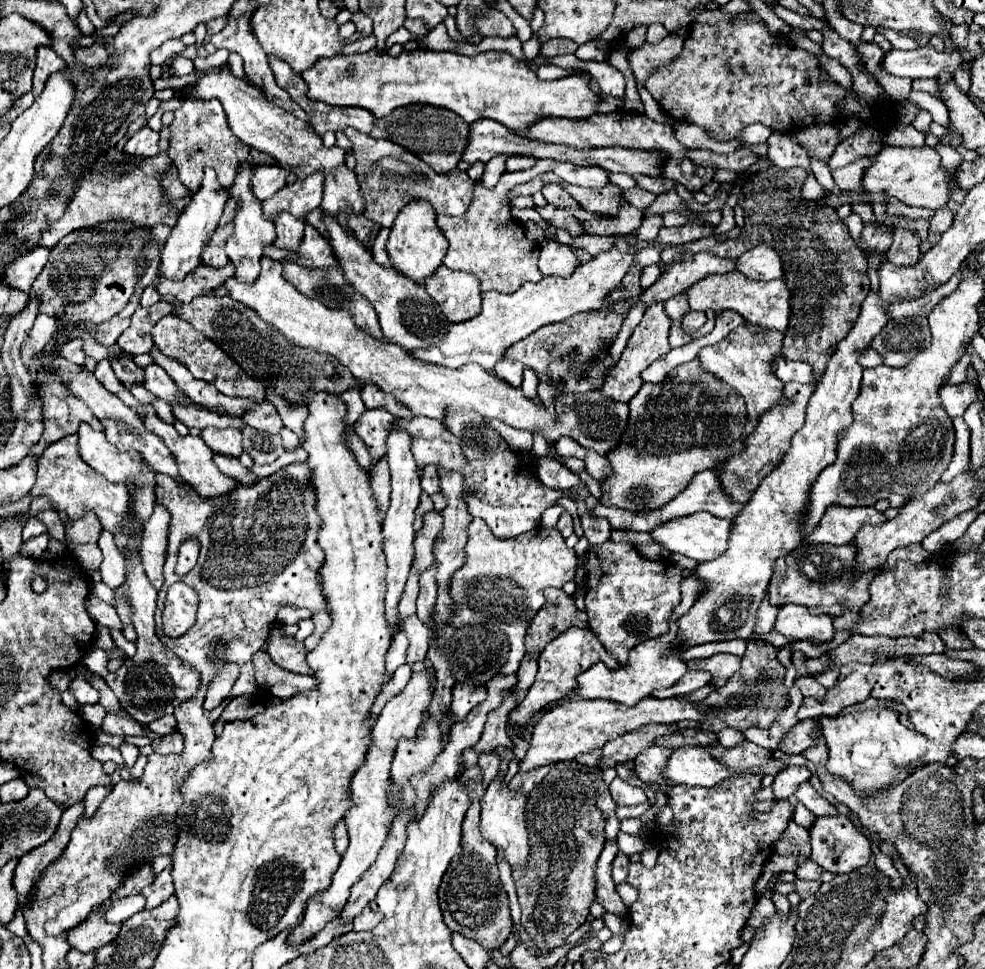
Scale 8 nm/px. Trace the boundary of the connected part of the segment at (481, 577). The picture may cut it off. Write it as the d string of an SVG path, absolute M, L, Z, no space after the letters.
M473 518L469 526L469 542L464 551L467 552L465 564L459 568L459 572L453 574L451 584L449 584L449 596L453 600L453 612L451 612L451 626L453 628L463 628L469 624L489 624L495 622L509 638L511 650L507 656L505 666L499 670L499 674L513 674L519 668L521 658L525 656L525 636L527 628L531 624L531 618L545 606L547 598L543 594L545 588L561 588L565 582L575 580L577 574L577 554L575 550L567 548L565 538L557 528L543 528L537 526L531 532L525 532L523 536L511 538L511 540L499 540L495 538L487 524L481 518Z

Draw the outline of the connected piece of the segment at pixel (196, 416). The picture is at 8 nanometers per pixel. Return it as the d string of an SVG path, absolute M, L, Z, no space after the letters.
M189 396L177 398L177 402L171 406L175 412L175 418L183 422L187 428L205 428L205 426L217 426L217 428L234 427L243 428L245 422L242 418L232 416L219 416L217 412L207 412L199 404L195 404Z

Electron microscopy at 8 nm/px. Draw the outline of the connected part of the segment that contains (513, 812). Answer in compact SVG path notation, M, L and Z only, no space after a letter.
M499 752L501 756L501 766L499 766L499 776L489 784L485 796L481 798L481 832L483 838L489 840L491 844L497 846L497 858L503 858L509 862L513 870L521 870L527 864L527 856L531 852L529 846L529 832L525 826L525 802L527 798L519 792L511 792L501 786L501 778L507 770L507 762L513 758L513 752Z

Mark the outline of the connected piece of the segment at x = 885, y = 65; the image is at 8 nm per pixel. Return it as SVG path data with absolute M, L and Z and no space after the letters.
M921 46L915 50L889 50L885 52L881 60L881 70L893 74L893 76L907 76L911 80L915 78L933 78L939 76L939 72L949 70L951 74L961 64L959 52L937 52L933 46Z

